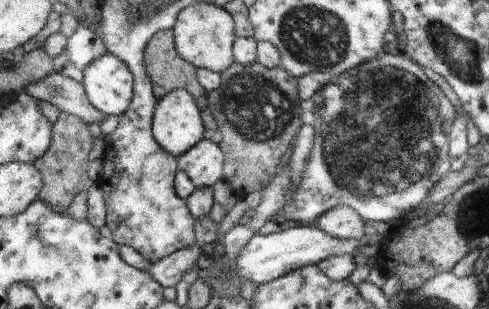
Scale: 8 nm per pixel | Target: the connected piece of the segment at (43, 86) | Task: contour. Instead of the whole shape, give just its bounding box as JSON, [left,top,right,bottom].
[25,72,106,123]

